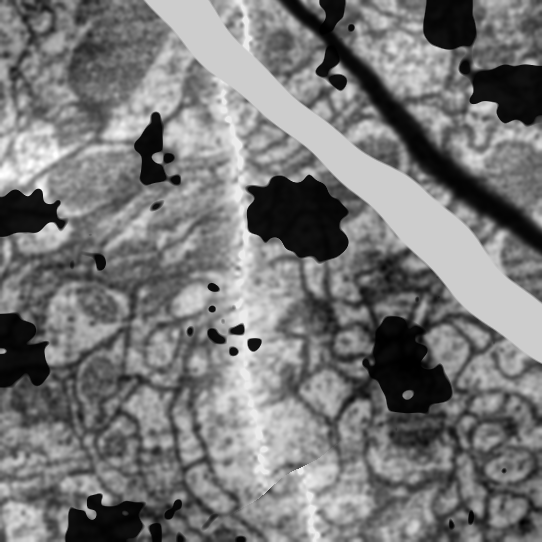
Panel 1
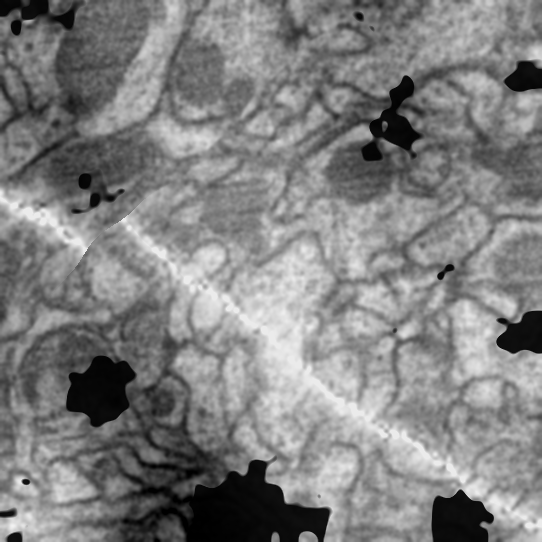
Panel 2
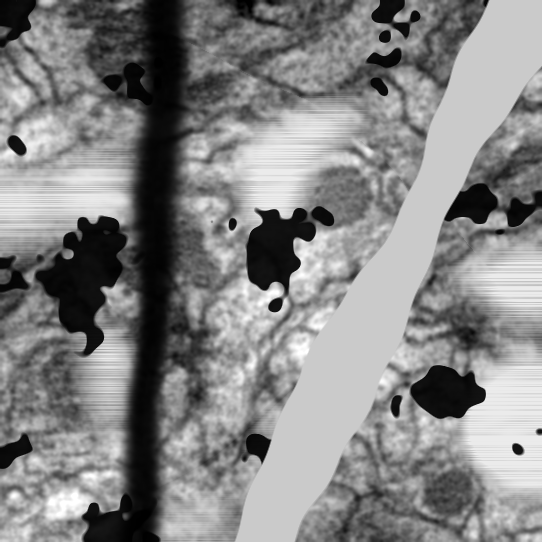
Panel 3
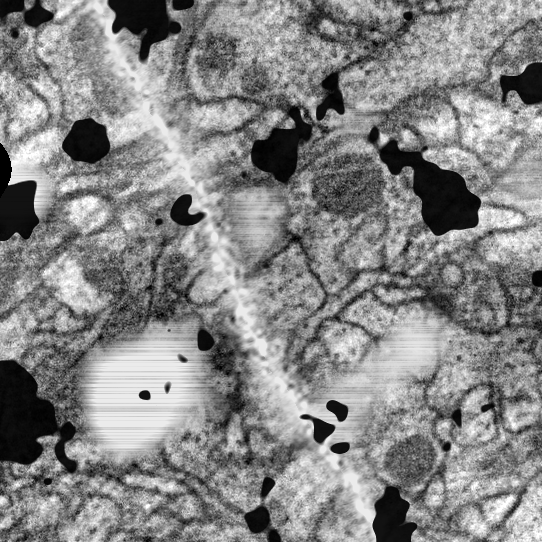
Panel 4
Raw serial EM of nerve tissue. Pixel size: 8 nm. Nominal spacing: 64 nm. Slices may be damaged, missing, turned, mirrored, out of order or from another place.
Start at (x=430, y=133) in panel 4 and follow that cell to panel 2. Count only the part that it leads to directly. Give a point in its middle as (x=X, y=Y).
(x=441, y=94)

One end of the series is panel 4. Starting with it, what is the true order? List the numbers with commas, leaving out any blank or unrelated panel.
4, 3, 2, 1

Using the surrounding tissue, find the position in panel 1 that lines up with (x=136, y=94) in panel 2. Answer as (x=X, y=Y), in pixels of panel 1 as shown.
(x=155, y=98)

